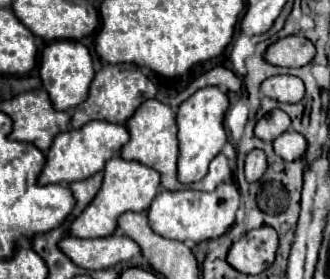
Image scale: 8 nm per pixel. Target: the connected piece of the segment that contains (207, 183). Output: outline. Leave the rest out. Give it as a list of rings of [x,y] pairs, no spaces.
[[[219,153],[215,157],[215,161],[211,161],[209,165],[209,173],[205,175],[203,181],[199,181],[199,189],[201,191],[213,191],[221,181],[229,179],[232,176],[232,171],[229,167],[228,159],[223,153]]]

